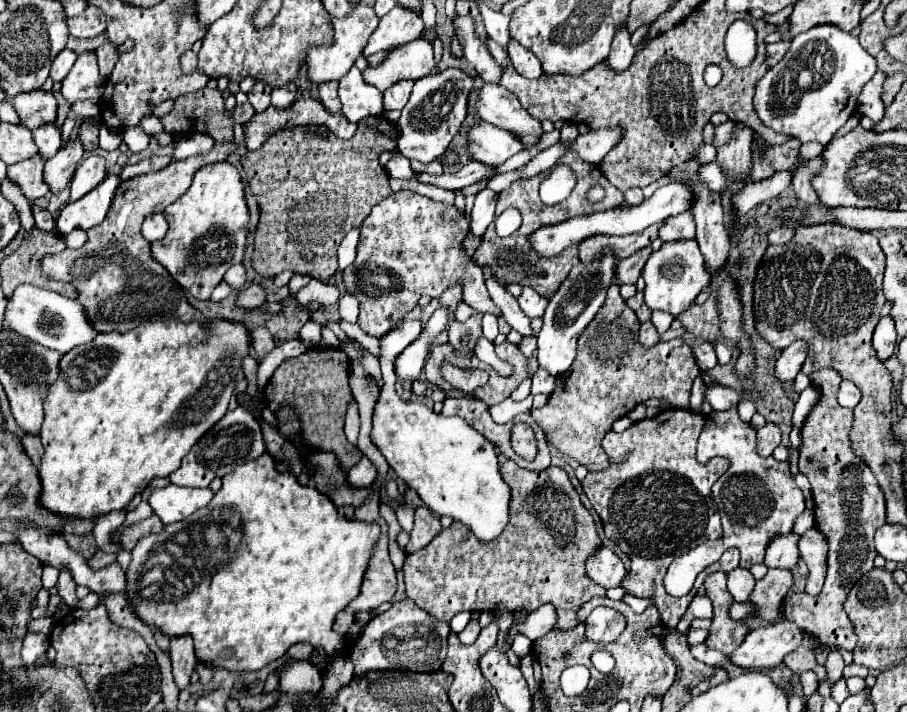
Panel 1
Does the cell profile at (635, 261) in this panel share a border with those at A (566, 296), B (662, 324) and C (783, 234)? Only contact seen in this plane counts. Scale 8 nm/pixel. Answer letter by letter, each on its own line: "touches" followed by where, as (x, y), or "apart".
A: touches (615, 271)
B: apart
C: apart

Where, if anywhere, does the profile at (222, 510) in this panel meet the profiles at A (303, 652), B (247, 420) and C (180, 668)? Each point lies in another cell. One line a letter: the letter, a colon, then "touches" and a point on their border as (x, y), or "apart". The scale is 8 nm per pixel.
A: touches (301, 642)
B: touches (242, 463)
C: touches (191, 643)

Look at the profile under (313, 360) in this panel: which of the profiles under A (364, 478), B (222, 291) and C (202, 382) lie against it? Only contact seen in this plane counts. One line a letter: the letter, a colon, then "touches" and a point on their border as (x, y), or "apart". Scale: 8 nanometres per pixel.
A: touches (356, 464)
B: apart
C: apart

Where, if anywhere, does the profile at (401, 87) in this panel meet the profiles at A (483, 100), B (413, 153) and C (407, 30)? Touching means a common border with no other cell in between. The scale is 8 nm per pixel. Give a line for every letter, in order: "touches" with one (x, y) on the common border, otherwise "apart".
A: apart
B: touches (409, 96)
C: apart

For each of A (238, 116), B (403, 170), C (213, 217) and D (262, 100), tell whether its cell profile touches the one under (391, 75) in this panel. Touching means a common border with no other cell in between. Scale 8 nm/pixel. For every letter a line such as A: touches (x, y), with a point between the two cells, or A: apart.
A: apart
B: apart
C: apart
D: apart

